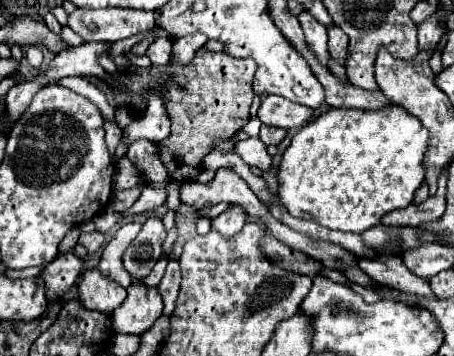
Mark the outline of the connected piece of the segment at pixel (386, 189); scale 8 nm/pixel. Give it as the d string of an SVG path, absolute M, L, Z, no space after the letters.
M388 104L380 110L330 108L308 122L290 142L282 156L278 176L278 196L296 218L314 220L326 228L342 232L366 232L380 224L380 218L396 208L406 208L414 192L424 182L424 152L428 132L402 106Z

